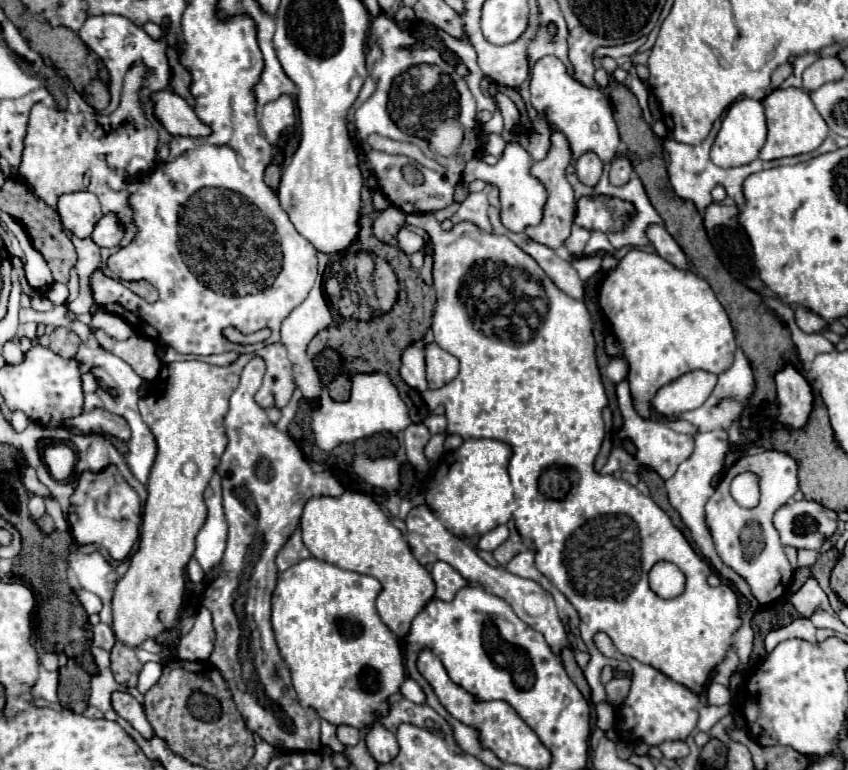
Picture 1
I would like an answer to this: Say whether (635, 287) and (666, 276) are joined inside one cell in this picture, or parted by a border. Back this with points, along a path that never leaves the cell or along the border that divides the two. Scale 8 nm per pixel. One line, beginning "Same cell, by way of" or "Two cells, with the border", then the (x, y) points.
Same cell, by way of (635, 275), (665, 277)

